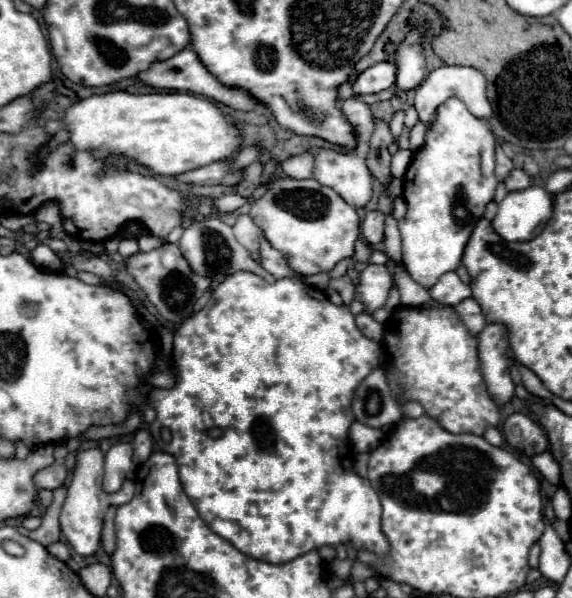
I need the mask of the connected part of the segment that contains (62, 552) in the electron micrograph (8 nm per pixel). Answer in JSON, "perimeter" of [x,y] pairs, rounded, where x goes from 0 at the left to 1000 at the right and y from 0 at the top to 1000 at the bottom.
{"perimeter":[[[96,906],[96,910],[89,910],[86,916],[82,916],[82,923],[89,926],[89,930],[100,930],[107,940],[117,940],[121,936],[121,916],[110,910],[110,906]]]}

